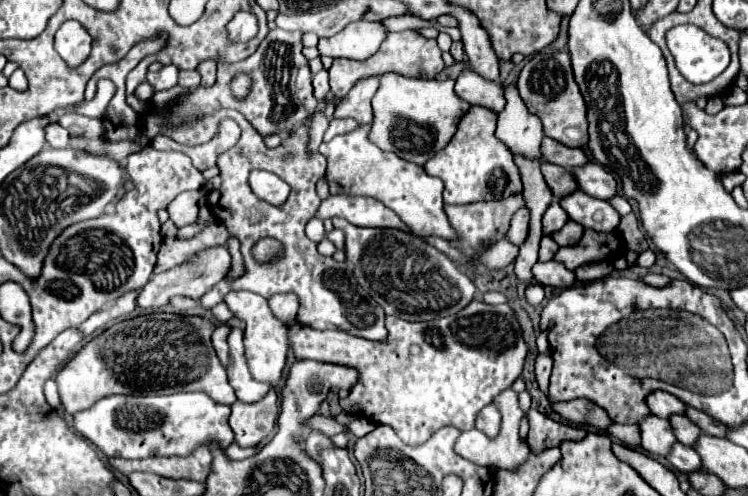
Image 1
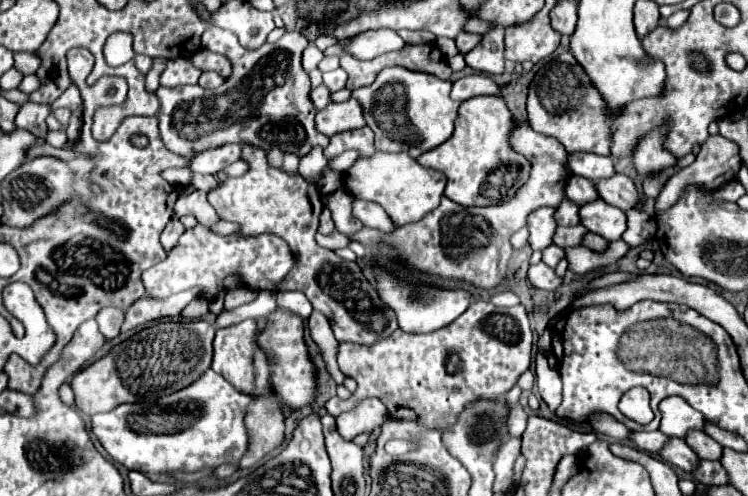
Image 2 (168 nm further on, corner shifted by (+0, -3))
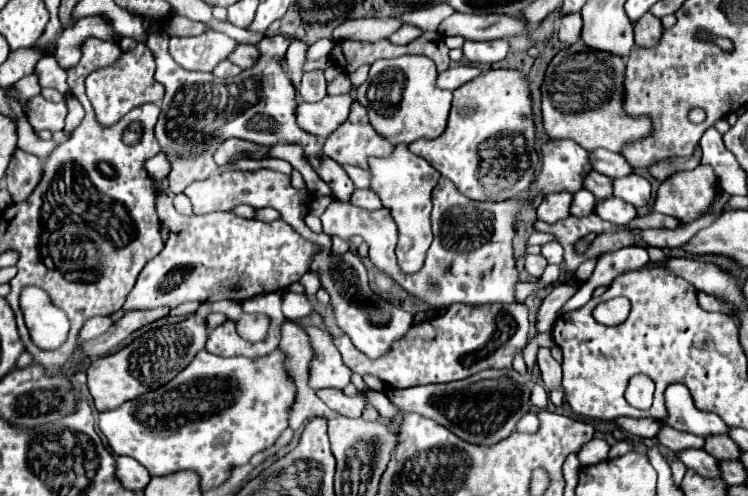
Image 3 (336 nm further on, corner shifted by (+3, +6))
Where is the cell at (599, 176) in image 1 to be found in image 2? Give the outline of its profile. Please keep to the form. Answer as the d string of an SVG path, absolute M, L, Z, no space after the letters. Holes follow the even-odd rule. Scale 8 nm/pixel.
M617 173L615 177L609 177L609 179L597 181L597 191L603 201L607 201L609 205L619 207L623 211L633 209L639 201L639 191L637 191L635 183L627 175L621 175L621 173Z

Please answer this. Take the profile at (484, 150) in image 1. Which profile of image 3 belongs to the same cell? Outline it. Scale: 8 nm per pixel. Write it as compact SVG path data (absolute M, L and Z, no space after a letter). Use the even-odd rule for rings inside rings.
M488 70L488 74L480 74L476 80L460 86L458 90L454 90L448 128L444 130L444 134L434 140L416 140L408 148L414 154L426 158L470 200L502 202L518 196L530 186L540 166L540 156L534 148L534 122L530 112L530 90L526 76L516 70Z

